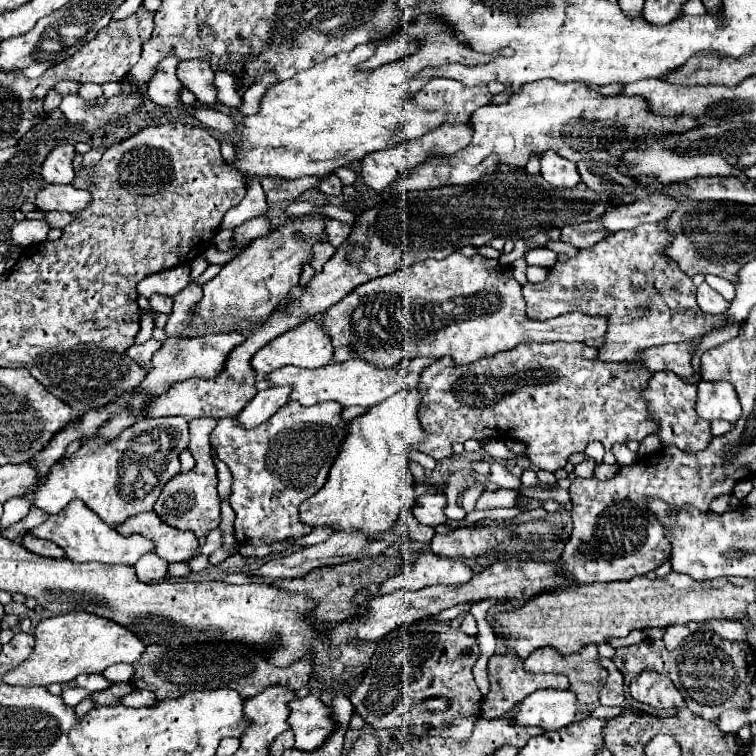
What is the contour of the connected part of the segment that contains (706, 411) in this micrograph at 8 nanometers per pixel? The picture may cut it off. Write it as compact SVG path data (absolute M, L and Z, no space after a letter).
M701 381L697 385L697 413L701 419L725 419L735 423L741 417L741 405L735 389L727 381Z

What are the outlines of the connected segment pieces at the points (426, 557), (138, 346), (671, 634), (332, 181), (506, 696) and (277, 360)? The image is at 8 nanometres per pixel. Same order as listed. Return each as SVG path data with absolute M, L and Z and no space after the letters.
M422 551L419 561L411 567L409 573L401 573L395 579L389 579L387 587L383 587L383 595L397 589L423 589L427 585L439 583L467 583L473 575L475 571L463 561L445 559L429 551Z
M149 339L149 341L145 341L145 343L135 343L135 345L127 351L127 355L129 355L131 359L135 359L141 367L145 367L145 369L149 371L149 369L151 369L151 355L153 355L159 347L161 347L161 341Z
M673 624L664 628L663 641L669 651L677 648L683 641L694 635L686 626Z
M333 173L333 175L325 177L325 179L323 179L315 189L317 189L317 191L321 191L321 193L325 193L325 195L341 195L343 183L341 183L341 179Z
M499 653L489 659L489 681L491 681L491 691L487 699L481 705L481 713L485 719L495 719L503 713L507 713L515 703L531 695L533 691L539 689L569 689L569 679L559 673L529 673L523 669L523 659L513 655L513 653Z
M309 317L303 323L299 323L297 327L285 331L283 335L275 337L273 341L269 341L265 347L261 347L255 357L251 359L251 365L255 365L255 373L259 377L269 375L271 371L285 367L285 365L295 365L295 367L307 367L307 369L317 369L323 365L329 365L333 361L333 345L331 345L331 337L327 335L327 331L323 329L323 325L319 323L319 317Z

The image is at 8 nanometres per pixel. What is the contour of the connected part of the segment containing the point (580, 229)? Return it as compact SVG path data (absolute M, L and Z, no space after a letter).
M579 223L579 225L567 225L561 229L561 239L565 243L571 243L577 249L593 247L595 243L603 241L611 231L603 227L603 223Z

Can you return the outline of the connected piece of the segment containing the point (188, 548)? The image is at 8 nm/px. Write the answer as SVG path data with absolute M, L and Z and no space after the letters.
M153 511L135 515L135 519L127 519L127 523L123 523L123 527L117 527L117 531L121 535L139 533L139 535L151 539L157 545L157 555L161 559L165 559L167 563L187 561L199 549L199 541L195 537L195 533L169 527Z

